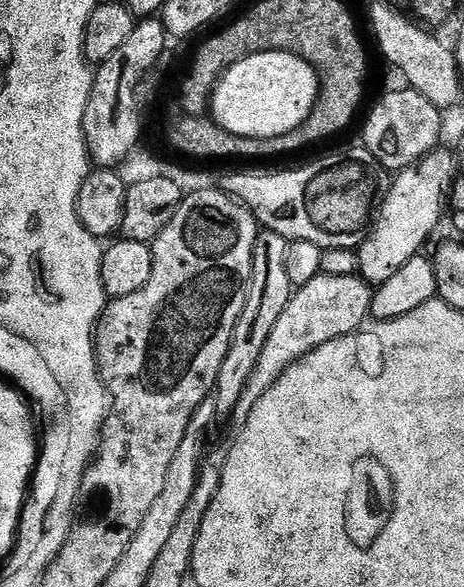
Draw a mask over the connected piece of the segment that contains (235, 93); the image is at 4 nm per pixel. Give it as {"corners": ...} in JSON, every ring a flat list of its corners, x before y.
{"corners":[[267,51,234,64,220,76,210,96,212,122,243,139,273,139,298,129,320,96,317,68,298,56,291,51]]}

